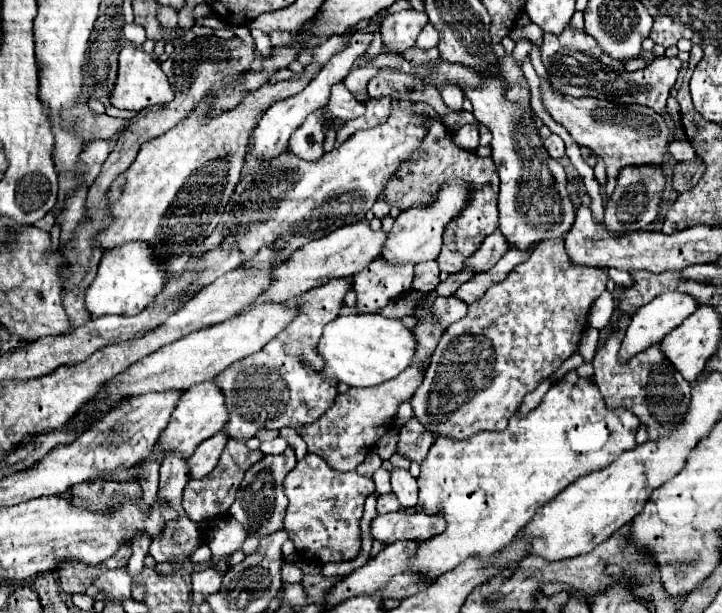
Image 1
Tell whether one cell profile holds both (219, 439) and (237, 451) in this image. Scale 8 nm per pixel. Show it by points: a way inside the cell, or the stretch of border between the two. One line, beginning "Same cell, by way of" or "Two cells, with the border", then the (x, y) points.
Two cells, with the border (190, 481), (201, 480), (214, 470), (229, 439)

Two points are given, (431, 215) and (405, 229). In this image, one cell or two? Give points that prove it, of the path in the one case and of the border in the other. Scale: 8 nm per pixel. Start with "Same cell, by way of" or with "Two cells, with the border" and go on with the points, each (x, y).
Same cell, by way of (410, 234)

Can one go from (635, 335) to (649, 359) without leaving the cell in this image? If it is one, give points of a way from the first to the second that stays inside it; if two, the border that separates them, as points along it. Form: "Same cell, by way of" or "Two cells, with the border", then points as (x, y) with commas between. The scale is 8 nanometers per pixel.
Two cells, with the border (628, 362), (629, 359), (634, 358), (636, 354), (641, 354), (642, 352), (644, 352), (644, 350), (647, 350), (647, 347), (659, 344)

